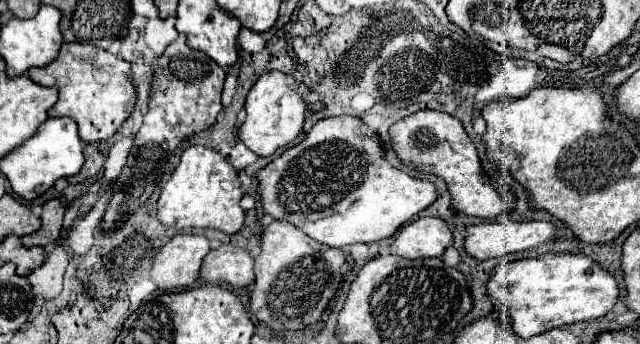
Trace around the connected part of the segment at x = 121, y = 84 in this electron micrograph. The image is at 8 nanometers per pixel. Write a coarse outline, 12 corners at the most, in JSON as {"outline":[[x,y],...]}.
{"outline":[[64,43],[28,77],[60,97],[50,117],[72,117],[86,143],[130,117],[130,63]]}

